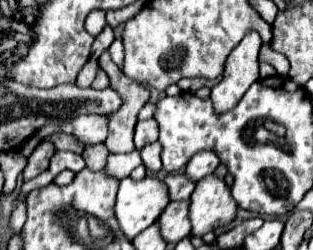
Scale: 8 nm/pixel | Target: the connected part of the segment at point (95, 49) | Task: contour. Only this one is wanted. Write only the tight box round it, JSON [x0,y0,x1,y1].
[92,25,114,59]

